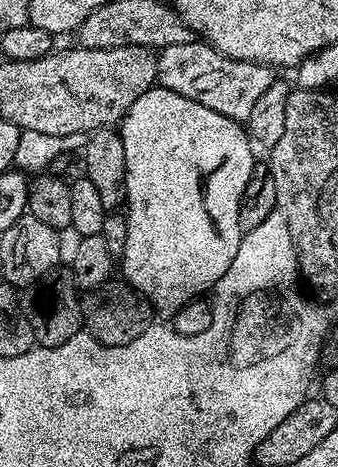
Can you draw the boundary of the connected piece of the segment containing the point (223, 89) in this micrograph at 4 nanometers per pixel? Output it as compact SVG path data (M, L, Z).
M195 39L188 43L176 43L172 47L158 53L158 79L157 84L168 91L176 91L176 95L184 95L184 99L192 99L220 115L239 123L249 122L252 109L260 103L260 97L276 79L276 73L271 66L262 65L259 61L237 61L225 57L216 51L205 40Z

